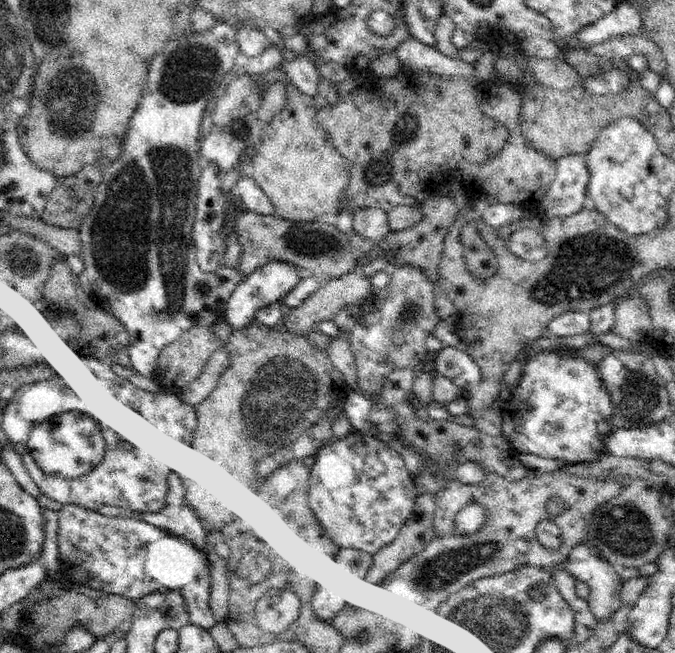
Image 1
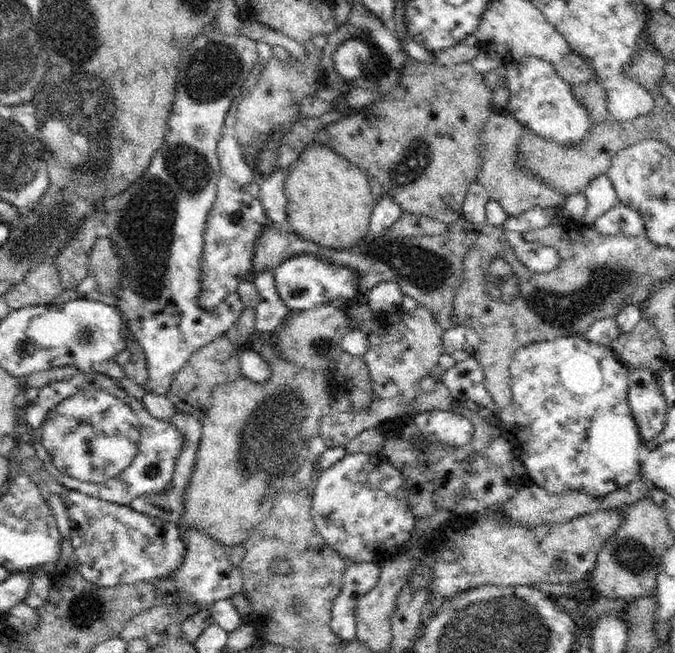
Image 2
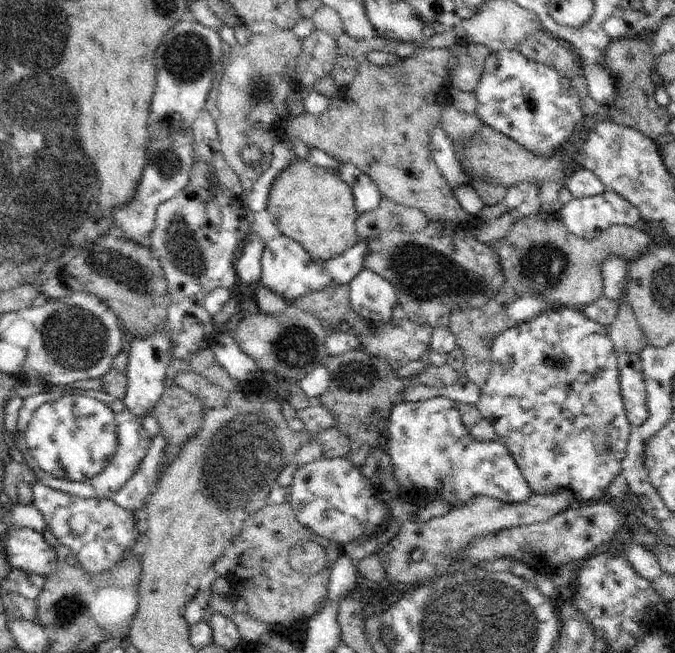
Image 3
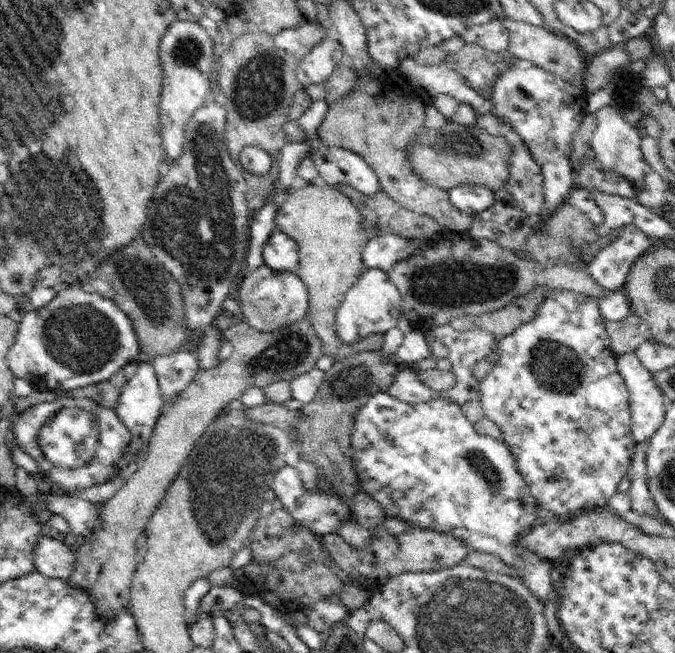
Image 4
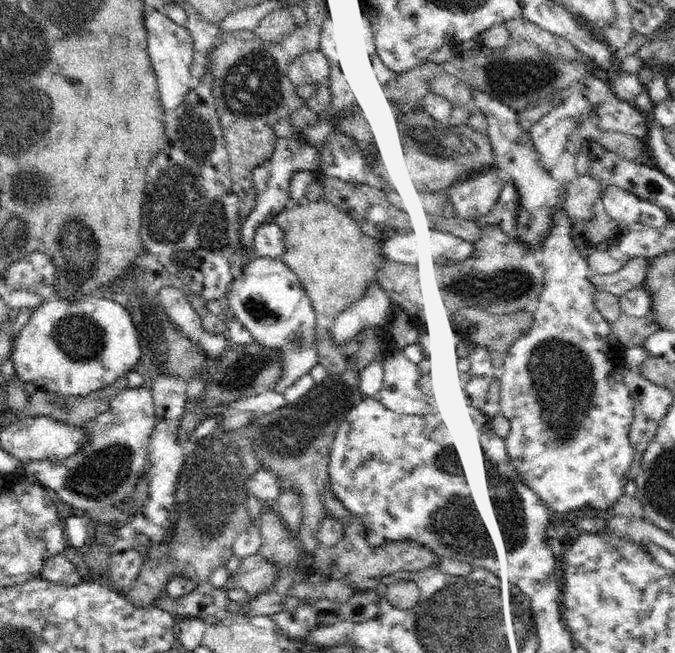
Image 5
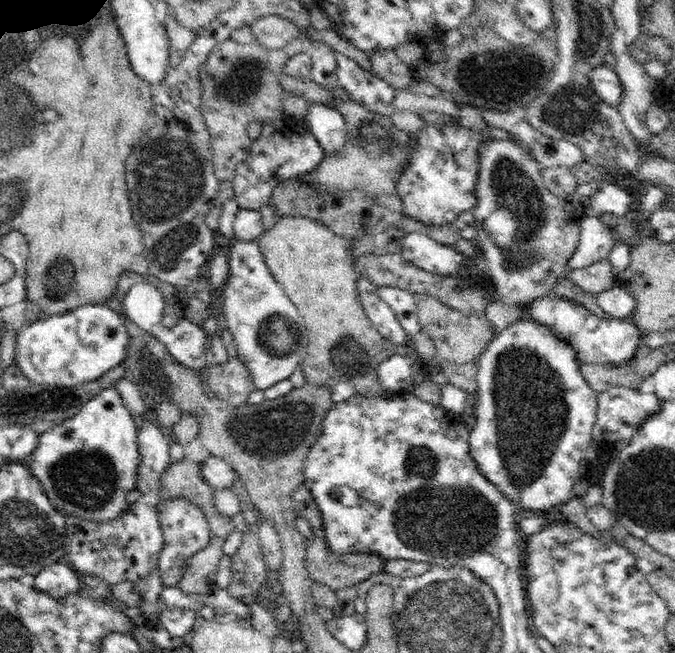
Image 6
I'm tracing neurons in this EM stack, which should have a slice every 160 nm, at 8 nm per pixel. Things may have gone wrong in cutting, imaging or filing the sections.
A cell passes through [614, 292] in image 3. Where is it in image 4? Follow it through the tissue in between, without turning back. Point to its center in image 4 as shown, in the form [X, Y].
[610, 268]

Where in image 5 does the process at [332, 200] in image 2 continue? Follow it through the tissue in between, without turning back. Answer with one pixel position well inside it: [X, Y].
[336, 261]

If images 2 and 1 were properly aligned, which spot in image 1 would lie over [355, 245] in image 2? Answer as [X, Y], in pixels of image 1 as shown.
[336, 234]

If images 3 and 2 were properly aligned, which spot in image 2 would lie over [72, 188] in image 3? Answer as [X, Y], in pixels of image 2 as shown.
[95, 188]

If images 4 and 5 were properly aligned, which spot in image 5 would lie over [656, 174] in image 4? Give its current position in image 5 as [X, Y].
[665, 172]

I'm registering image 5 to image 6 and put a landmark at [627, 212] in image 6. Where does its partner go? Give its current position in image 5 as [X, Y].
[661, 210]

